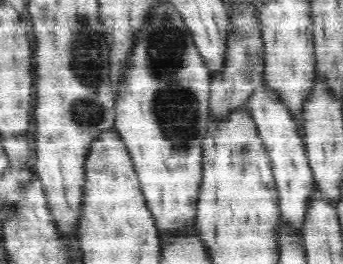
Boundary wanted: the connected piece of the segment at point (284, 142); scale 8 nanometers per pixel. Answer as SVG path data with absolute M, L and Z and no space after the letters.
M259 87L249 97L245 106L250 110L255 120L258 134L262 139L263 146L267 150L269 163L272 167L274 181L278 191L278 202L281 210L280 219L295 228L295 235L301 238L300 227L302 226L308 201L314 194L316 183L308 162L306 147L303 137L297 131L297 123L293 121L293 114L277 96L267 87Z

